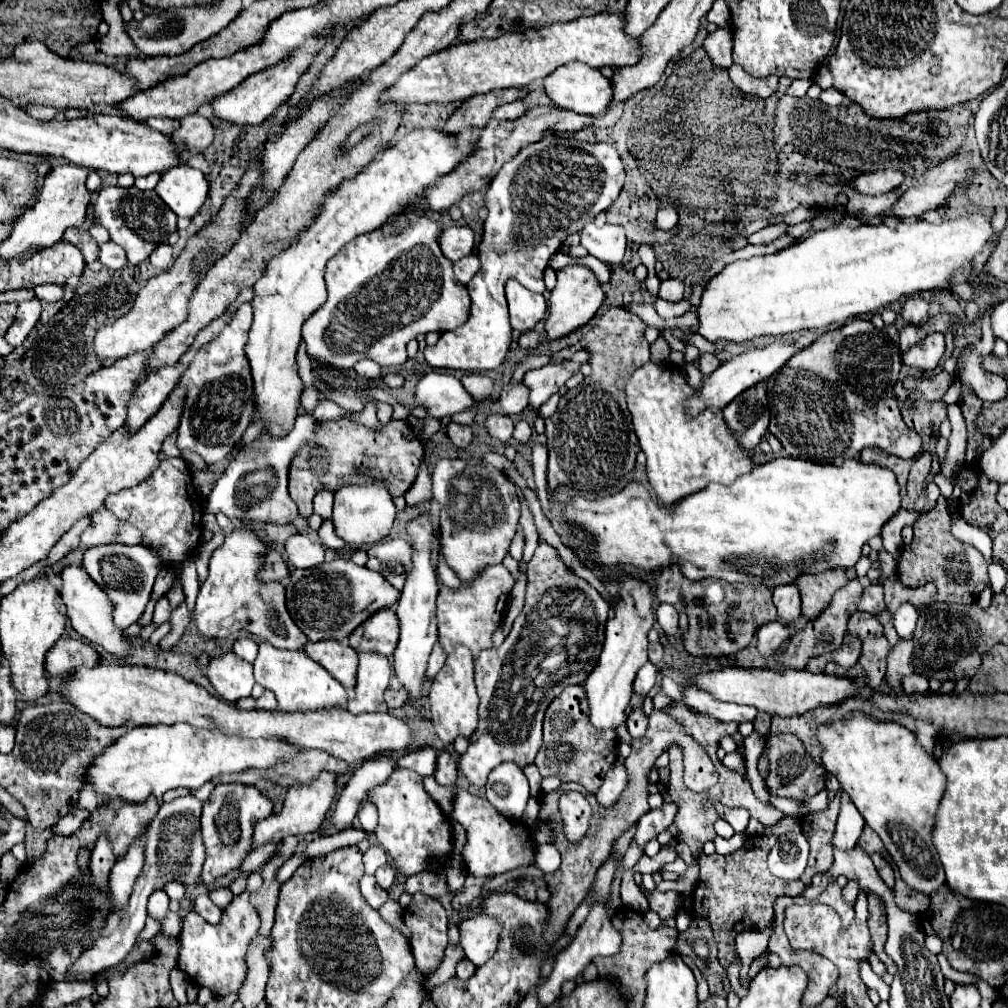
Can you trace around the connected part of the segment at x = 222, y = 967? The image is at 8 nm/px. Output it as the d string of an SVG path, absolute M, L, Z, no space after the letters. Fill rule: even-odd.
M241 893L235 901L223 911L221 923L209 925L195 911L187 913L181 929L181 955L179 969L187 973L197 985L211 989L217 997L225 997L229 993L237 993L245 979L245 953L251 939L259 931L259 915L255 907L249 903L249 895Z

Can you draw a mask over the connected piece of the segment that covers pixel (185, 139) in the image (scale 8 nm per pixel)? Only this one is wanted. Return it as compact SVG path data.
M193 113L181 119L181 127L173 133L177 143L185 143L187 149L181 153L181 159L187 161L191 155L203 153L213 141L213 125L207 117Z

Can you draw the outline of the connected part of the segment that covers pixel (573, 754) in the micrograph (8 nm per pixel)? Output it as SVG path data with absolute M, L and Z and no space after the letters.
M569 685L551 701L543 721L543 745L535 757L535 765L541 775L559 777L563 783L575 781L589 793L595 793L603 783L605 773L619 757L619 739L615 731L593 731L589 723L589 701L585 699L585 687Z

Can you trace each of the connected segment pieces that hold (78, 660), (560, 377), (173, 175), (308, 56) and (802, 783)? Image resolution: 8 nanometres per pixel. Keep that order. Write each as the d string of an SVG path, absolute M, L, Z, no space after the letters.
M61 637L47 653L47 673L61 681L61 675L75 671L77 667L99 665L99 653L85 641L75 641L71 637Z
M581 349L575 351L571 359L563 361L563 363L549 363L541 369L529 371L523 377L523 383L529 387L531 395L529 395L529 403L533 409L539 409L553 393L559 391L561 385L565 385L565 381L569 377L573 377L581 365L585 365L589 361L589 351Z
M179 165L161 175L155 193L171 207L177 217L195 217L207 199L209 183L199 169Z
M307 39L301 51L293 51L293 59L285 59L285 63L279 63L269 71L261 71L261 75L251 75L249 79L245 79L245 83L241 83L233 91L227 91L221 97L213 99L211 107L215 117L237 125L261 125L279 105L283 105L291 97L299 77L311 65L311 61L315 59L315 55L321 51L323 45L325 45L323 39Z
M789 733L771 735L767 739L767 745L769 745L769 777L765 783L773 795L789 799L807 799L825 789L827 771L817 763L813 763L813 759L805 751L805 745L795 735Z

